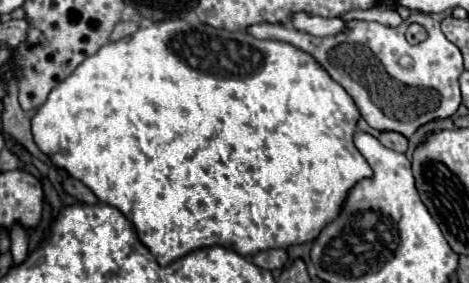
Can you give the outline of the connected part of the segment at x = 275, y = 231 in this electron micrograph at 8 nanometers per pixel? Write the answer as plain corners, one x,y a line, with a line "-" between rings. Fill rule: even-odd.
173,19
153,23
151,27
139,27
131,37
103,45
93,57
85,59
61,85
49,93
45,105
37,109
31,123
33,139
39,149
43,153
53,153
51,161
65,169
71,177
83,181
101,203
113,205
125,213
125,217
133,221
141,243
157,257
157,263
163,267
169,265
169,261
175,261
201,247
221,245
243,257
253,257
259,251
279,247
287,249
291,245
303,245
317,239
317,235
339,217
353,185
373,177
369,163
353,143
359,119
361,113
355,101
337,81
329,77
329,73
315,61
313,55
281,41
259,41
241,31
233,33
205,23
189,25
183,19

